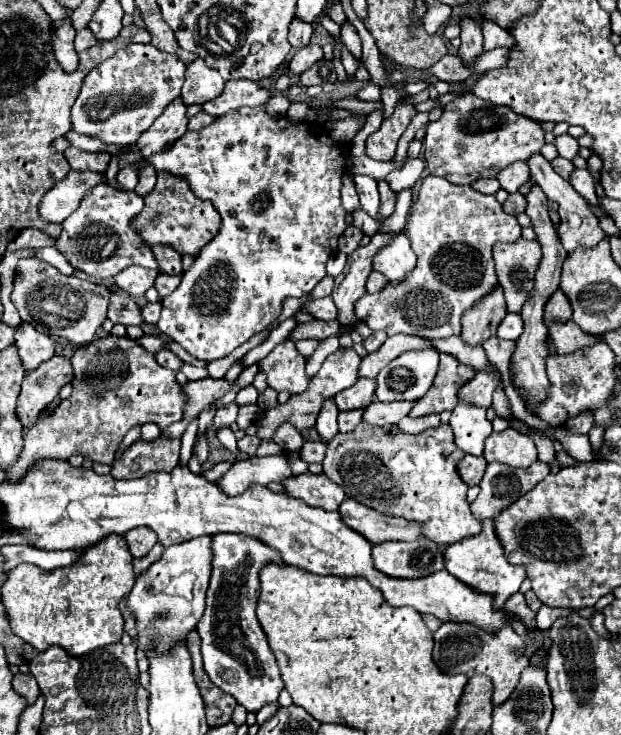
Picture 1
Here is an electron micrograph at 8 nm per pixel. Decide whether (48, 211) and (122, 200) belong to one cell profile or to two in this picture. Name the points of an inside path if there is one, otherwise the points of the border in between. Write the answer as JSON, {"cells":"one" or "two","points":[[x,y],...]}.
{"cells":"two","points":[[63,224],[78,209],[80,203],[92,192],[92,189],[96,188],[96,185],[106,182]]}

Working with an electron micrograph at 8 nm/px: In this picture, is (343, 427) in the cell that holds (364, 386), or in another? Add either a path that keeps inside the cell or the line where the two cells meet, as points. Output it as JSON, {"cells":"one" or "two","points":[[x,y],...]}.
{"cells":"two","points":[[339,412],[363,410]]}

